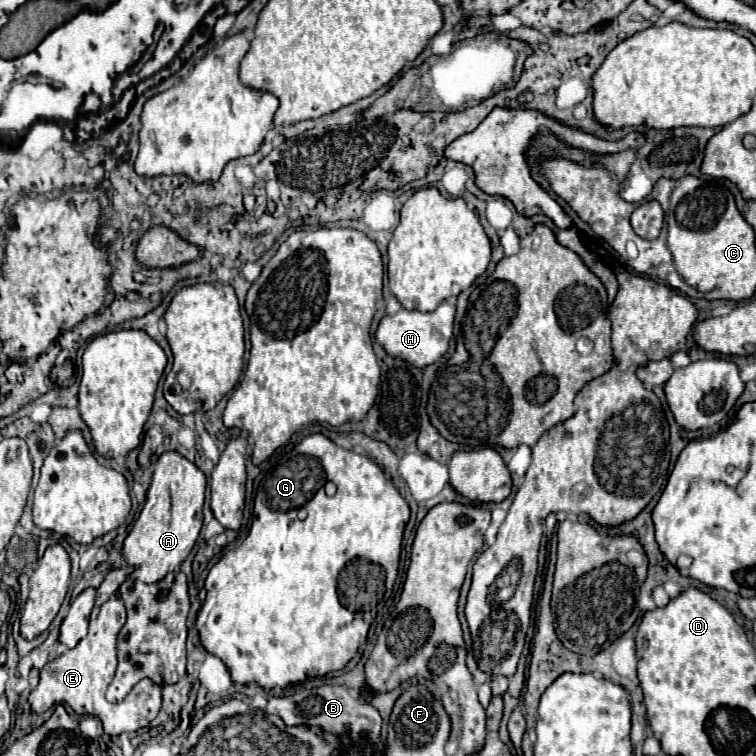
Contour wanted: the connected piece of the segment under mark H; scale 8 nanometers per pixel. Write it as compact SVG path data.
M455 298L441 302L439 308L433 312L417 312L417 310L409 312L401 308L398 312L381 318L375 332L375 340L385 348L389 356L413 362L413 366L421 368L433 364L447 352L453 334L453 318L455 318Z

